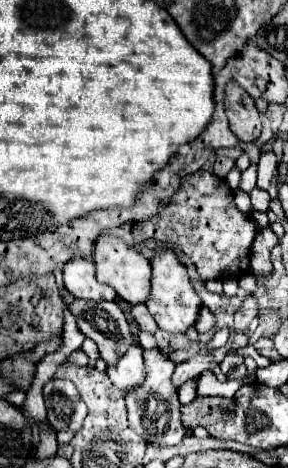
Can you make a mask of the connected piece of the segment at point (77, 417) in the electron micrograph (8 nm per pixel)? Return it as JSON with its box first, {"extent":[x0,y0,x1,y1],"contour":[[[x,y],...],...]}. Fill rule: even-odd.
{"extent":[44,379,86,433],"contour":[[[54,379],[44,385],[44,401],[48,409],[48,421],[52,429],[62,431],[70,429],[78,433],[82,427],[82,421],[86,419],[86,405],[78,397],[78,391],[72,381],[66,379]]]}

